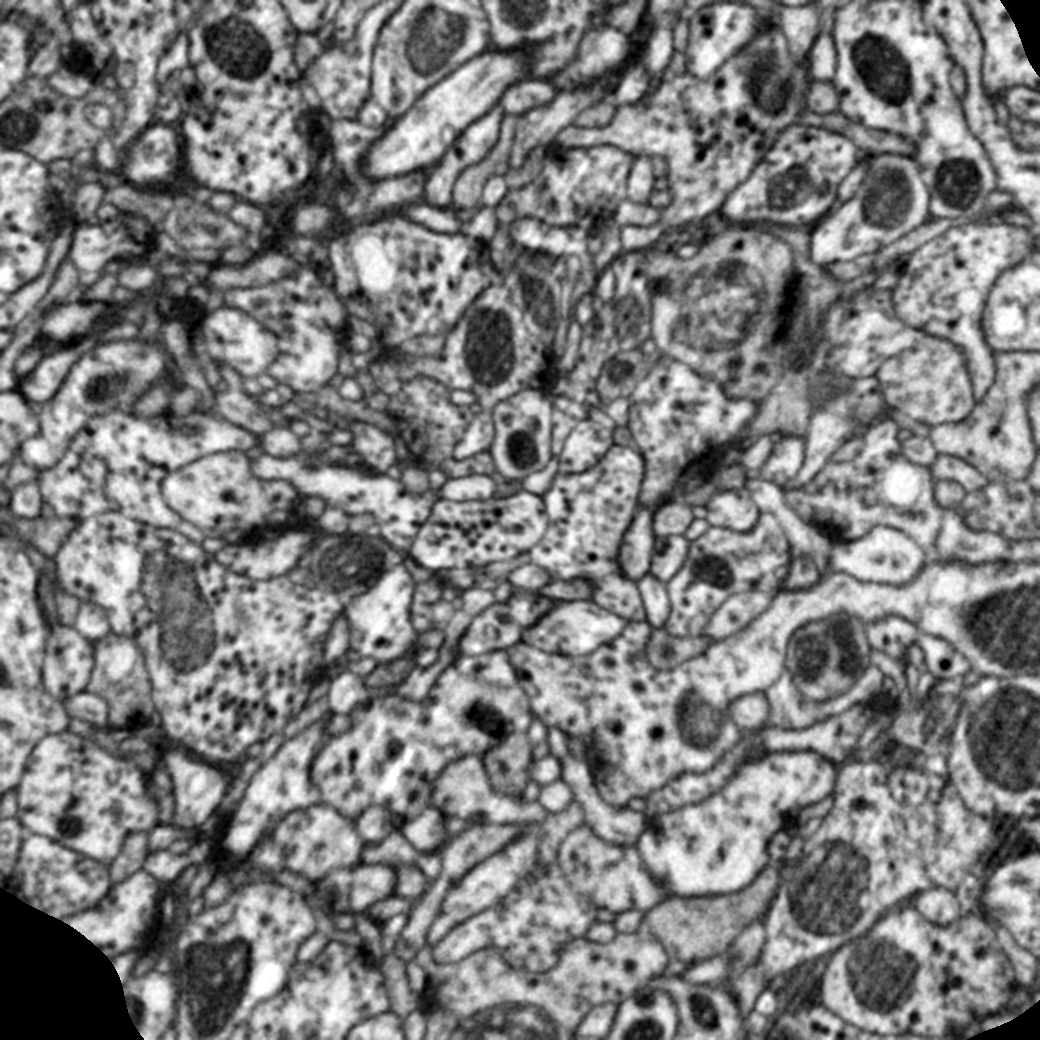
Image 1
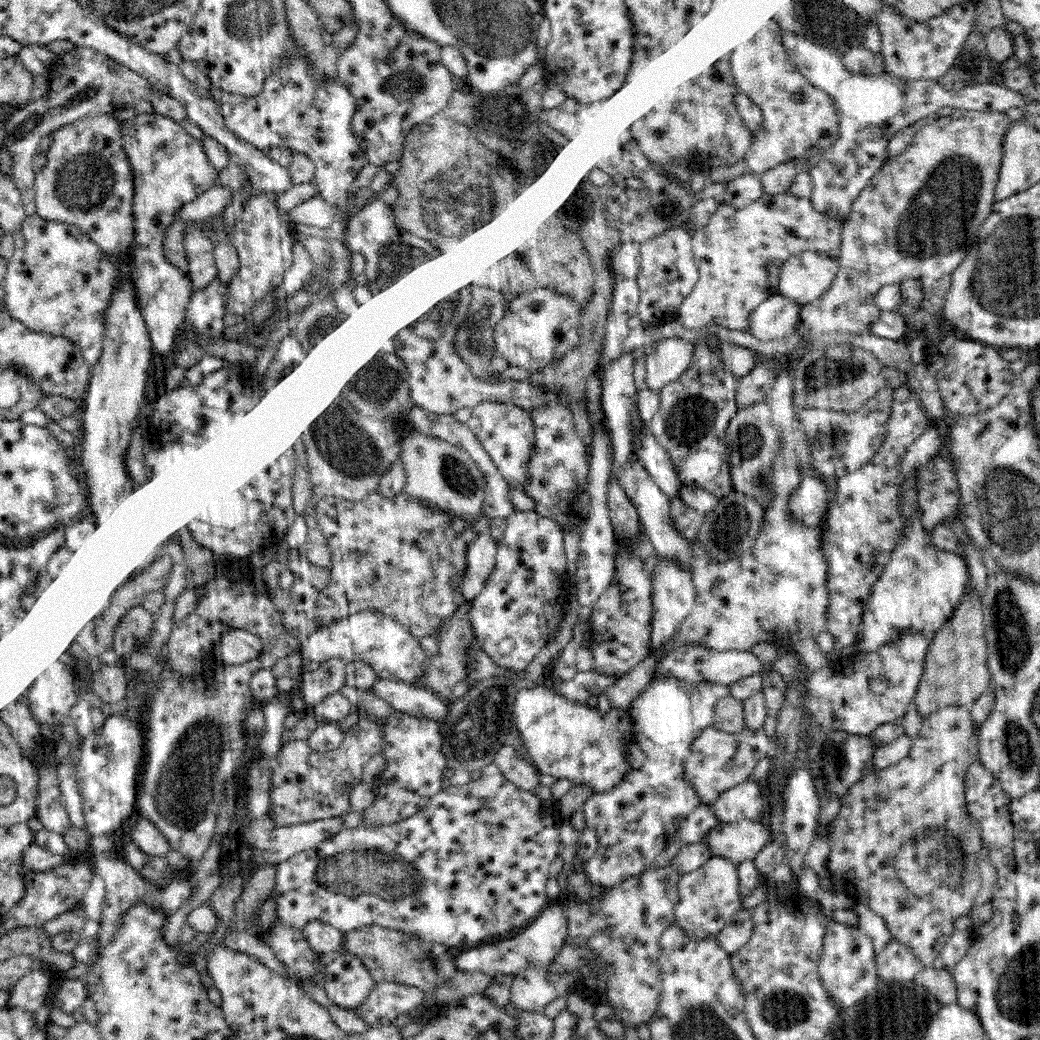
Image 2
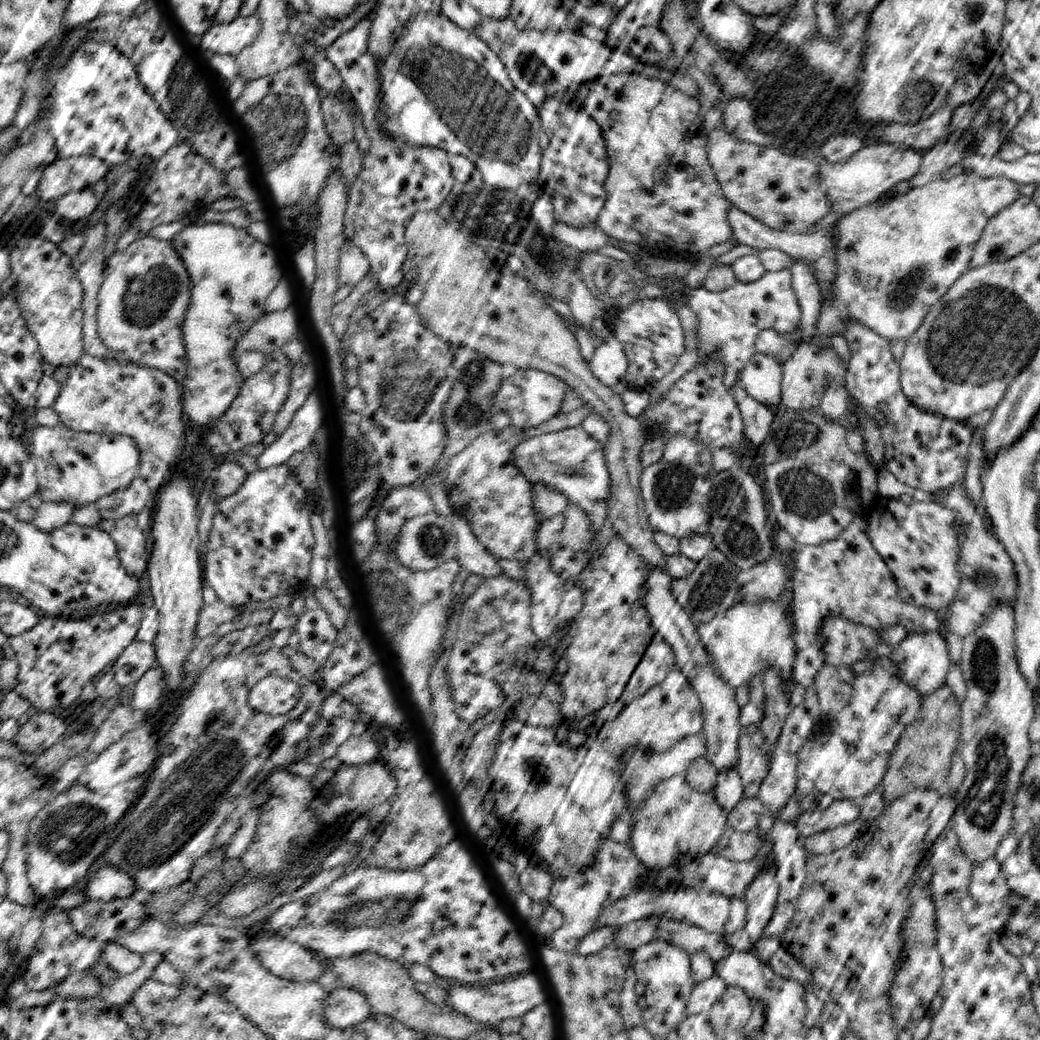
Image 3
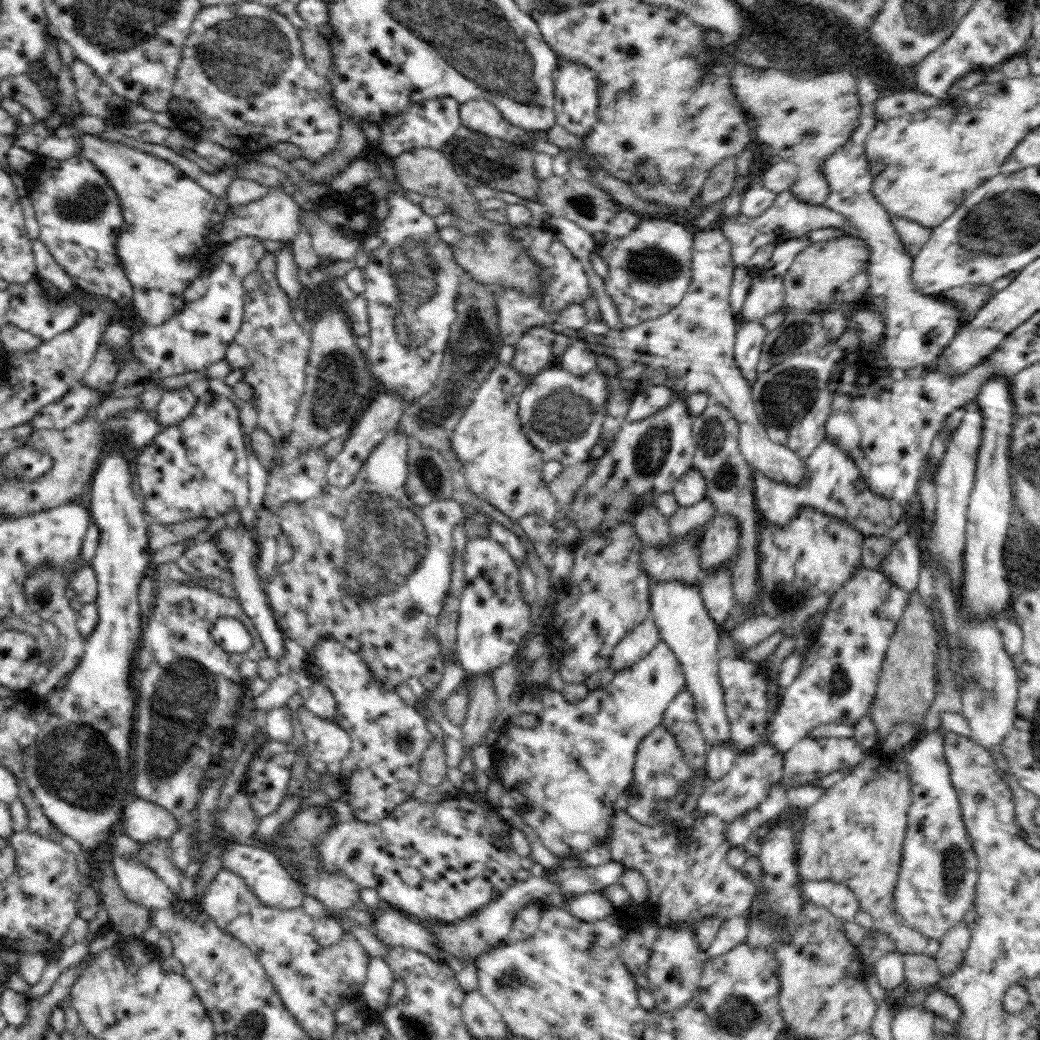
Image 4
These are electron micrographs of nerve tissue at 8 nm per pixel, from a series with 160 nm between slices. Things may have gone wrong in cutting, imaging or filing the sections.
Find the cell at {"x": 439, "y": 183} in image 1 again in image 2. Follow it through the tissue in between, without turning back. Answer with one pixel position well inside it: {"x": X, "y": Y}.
{"x": 170, "y": 167}

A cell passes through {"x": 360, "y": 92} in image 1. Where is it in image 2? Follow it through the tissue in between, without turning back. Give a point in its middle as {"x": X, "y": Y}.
{"x": 7, "y": 395}

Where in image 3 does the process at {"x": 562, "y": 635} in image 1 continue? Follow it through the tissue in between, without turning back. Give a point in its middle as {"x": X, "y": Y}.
{"x": 658, "y": 663}

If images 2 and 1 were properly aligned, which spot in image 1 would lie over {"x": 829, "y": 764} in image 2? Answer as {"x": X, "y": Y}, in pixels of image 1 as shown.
{"x": 522, "y": 892}

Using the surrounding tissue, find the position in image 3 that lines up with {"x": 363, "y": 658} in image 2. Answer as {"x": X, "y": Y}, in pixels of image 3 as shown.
{"x": 382, "y": 698}

